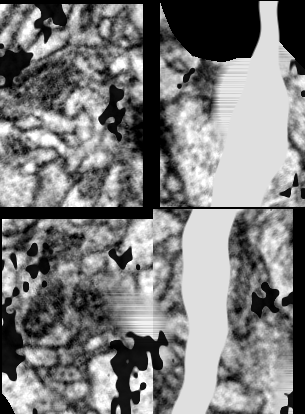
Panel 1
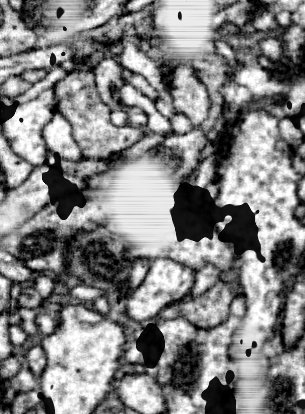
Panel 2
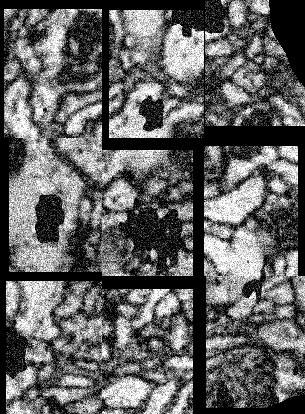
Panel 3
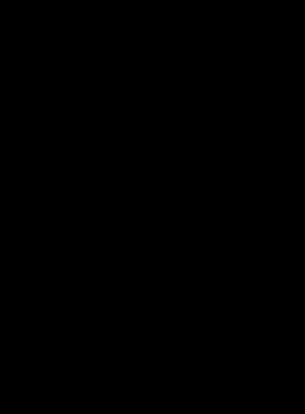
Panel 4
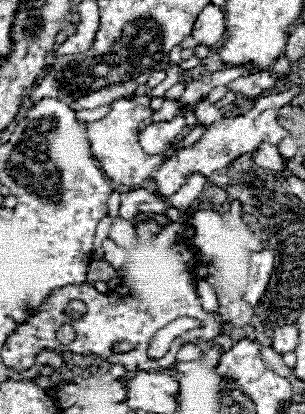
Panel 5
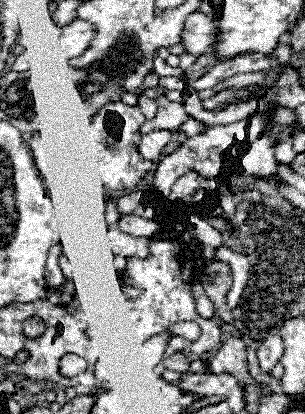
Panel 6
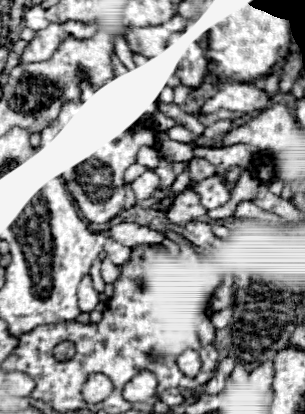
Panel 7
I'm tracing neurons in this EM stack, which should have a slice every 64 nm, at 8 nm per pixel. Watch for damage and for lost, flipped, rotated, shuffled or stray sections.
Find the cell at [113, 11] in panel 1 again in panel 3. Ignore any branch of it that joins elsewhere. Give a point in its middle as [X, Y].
[58, 395]

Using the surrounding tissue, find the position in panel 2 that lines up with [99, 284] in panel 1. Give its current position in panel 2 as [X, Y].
[117, 248]

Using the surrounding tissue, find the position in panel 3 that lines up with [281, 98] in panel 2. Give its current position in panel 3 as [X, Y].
[19, 314]

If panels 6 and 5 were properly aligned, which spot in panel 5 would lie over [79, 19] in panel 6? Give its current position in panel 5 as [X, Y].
[94, 11]

